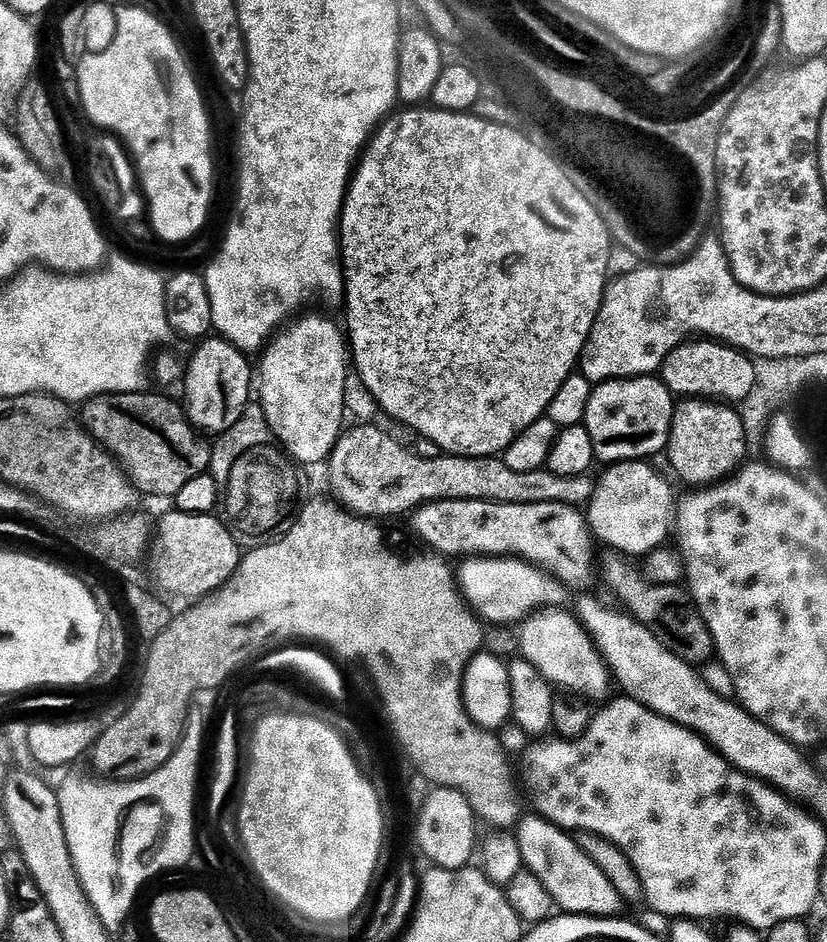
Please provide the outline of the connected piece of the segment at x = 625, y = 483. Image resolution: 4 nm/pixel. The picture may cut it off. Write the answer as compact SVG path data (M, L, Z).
M628 460L625 464L614 464L603 469L604 473L598 476L596 480L596 490L592 495L592 499L588 501L586 505L586 519L588 527L590 529L591 535L595 537L597 541L600 540L607 546L611 551L617 554L623 554L628 558L636 558L632 556L637 556L637 558L643 558L648 555L648 553L653 552L655 548L663 548L669 543L668 535L671 537L674 532L674 521L678 513L678 496L672 493L672 488L668 485L668 480L664 476L659 476L654 469L651 468L651 463L642 460Z

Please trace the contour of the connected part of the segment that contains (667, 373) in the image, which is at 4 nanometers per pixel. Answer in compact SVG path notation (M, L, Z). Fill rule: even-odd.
M685 342L679 348L675 348L666 358L662 369L664 385L672 391L676 398L703 398L709 402L743 402L752 390L754 390L755 376L751 359L744 357L741 349L731 347L723 342L711 344L693 344Z

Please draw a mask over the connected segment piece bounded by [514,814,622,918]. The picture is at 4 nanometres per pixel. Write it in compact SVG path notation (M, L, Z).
M539 814L531 815L525 815L514 829L518 850L522 850L525 869L538 874L546 890L550 890L557 909L577 916L615 917L622 901L606 874L602 874L600 868L590 866L588 855L565 829L557 828Z

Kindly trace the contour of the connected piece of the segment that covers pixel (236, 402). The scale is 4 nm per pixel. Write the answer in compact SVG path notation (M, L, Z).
M202 339L195 345L196 353L192 361L187 361L182 377L182 407L193 428L204 434L219 434L230 430L230 426L238 422L254 396L254 368L248 365L249 357L228 340L212 339Z

